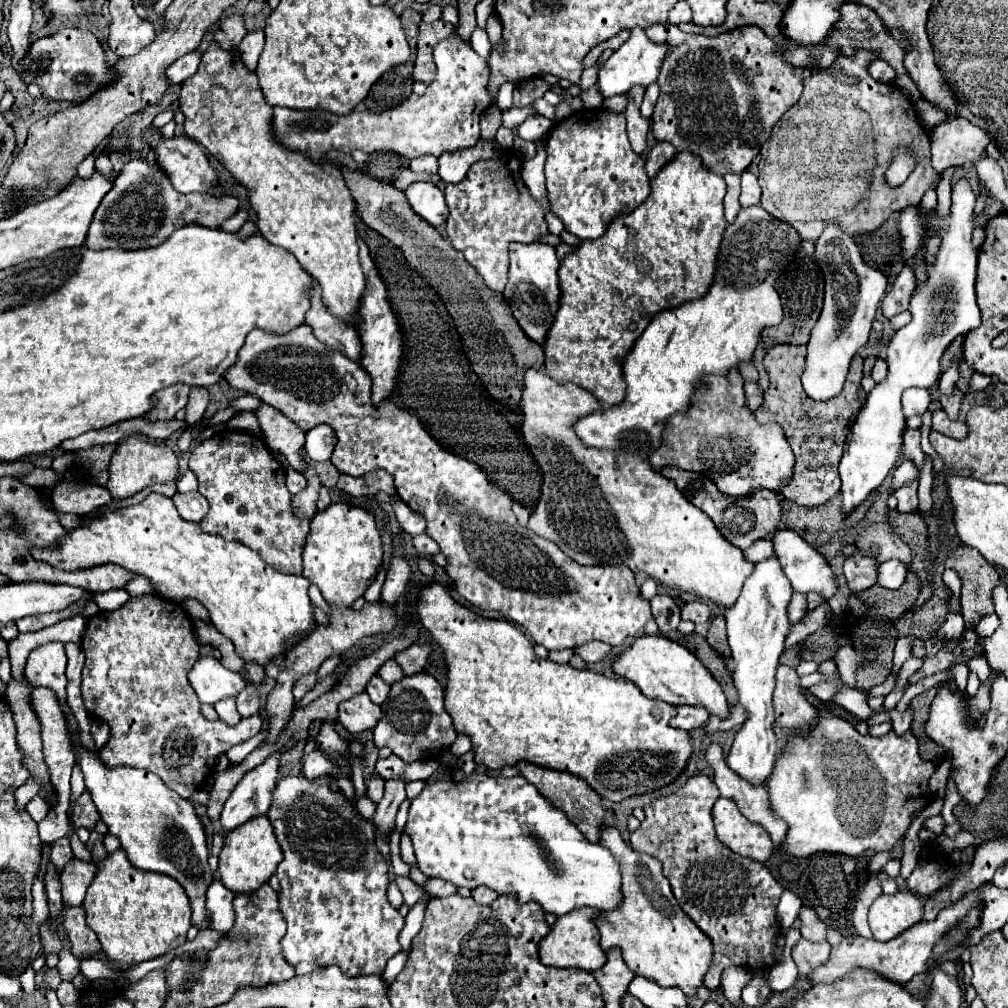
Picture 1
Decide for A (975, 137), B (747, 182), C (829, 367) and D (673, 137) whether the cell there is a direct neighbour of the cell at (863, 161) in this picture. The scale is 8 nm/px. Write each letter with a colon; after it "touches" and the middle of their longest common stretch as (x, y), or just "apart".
A: touches (931, 158)
B: touches (760, 190)
C: touches (835, 225)
D: touches (782, 115)

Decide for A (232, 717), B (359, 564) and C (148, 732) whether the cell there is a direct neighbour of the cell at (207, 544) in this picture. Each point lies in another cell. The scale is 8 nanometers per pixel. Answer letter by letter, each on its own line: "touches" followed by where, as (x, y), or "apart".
A: apart
B: touches (306, 578)
C: touches (166, 598)

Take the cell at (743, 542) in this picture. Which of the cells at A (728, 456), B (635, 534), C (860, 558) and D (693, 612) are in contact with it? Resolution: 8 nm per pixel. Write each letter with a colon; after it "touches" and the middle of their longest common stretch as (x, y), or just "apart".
A: touches (702, 474)
B: touches (700, 510)
C: apart
D: apart

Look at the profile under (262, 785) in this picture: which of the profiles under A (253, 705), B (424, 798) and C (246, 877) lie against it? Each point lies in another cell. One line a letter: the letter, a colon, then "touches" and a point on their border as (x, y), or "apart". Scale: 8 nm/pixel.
A: apart
B: apart
C: touches (245, 822)

